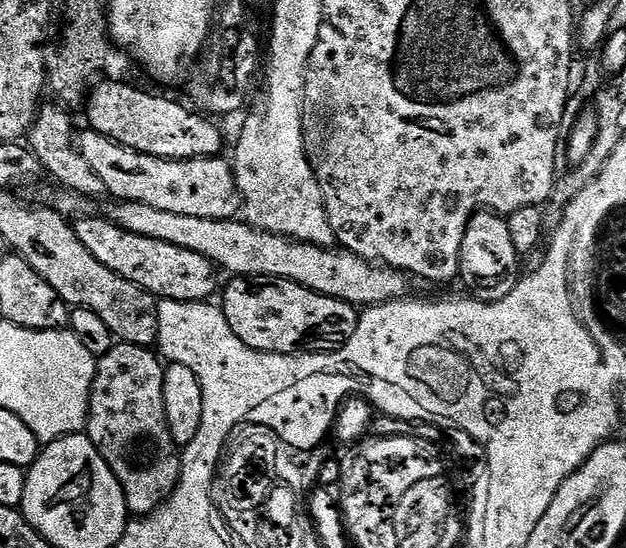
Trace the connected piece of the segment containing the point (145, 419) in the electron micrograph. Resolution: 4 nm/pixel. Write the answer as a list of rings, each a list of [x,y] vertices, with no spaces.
[[[116,342],[109,353],[98,356],[95,380],[91,386],[91,407],[87,410],[85,434],[93,441],[101,457],[105,457],[109,469],[113,469],[125,493],[128,512],[135,517],[150,515],[167,502],[179,480],[181,451],[176,447],[165,421],[163,368],[160,356],[154,350]]]

